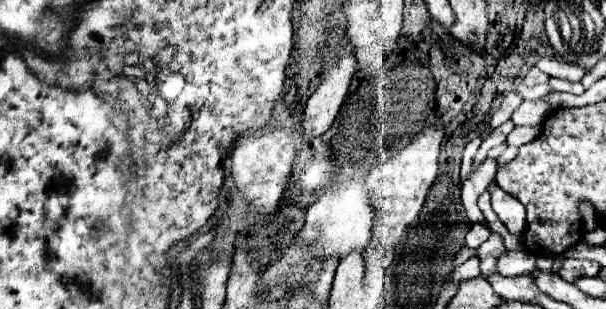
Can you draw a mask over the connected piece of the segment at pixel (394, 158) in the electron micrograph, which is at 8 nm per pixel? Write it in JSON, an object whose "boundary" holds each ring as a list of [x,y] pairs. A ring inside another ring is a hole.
{"boundary":[[[425,127],[407,147],[393,153],[387,161],[375,163],[373,171],[367,177],[367,191],[371,195],[373,205],[373,229],[371,241],[367,235],[367,247],[363,251],[365,259],[365,281],[371,281],[371,287],[381,287],[383,271],[393,261],[395,245],[399,243],[405,227],[419,215],[425,195],[433,181],[437,179],[437,157],[443,139],[443,129],[439,127]]]}

